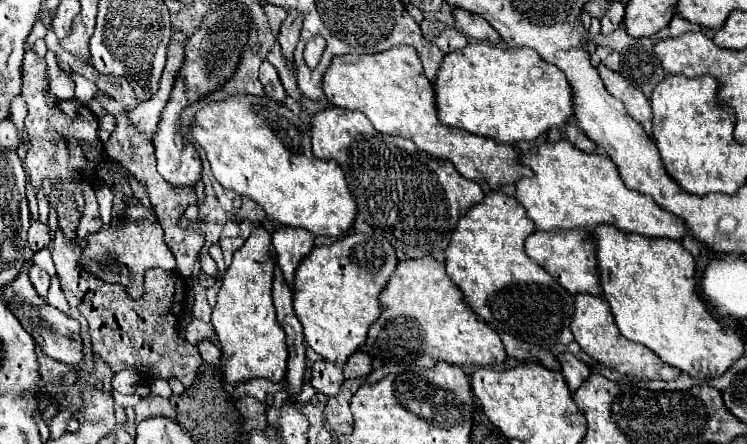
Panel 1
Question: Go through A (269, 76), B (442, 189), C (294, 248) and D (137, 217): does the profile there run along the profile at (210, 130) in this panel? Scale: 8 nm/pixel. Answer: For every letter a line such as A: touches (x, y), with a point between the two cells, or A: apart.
A: touches (273, 100)
B: touches (336, 162)
C: touches (297, 227)
D: apart

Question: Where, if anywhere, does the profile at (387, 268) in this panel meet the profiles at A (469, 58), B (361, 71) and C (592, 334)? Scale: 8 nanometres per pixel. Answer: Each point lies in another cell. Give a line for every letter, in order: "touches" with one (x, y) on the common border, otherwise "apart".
A: apart
B: apart
C: apart

